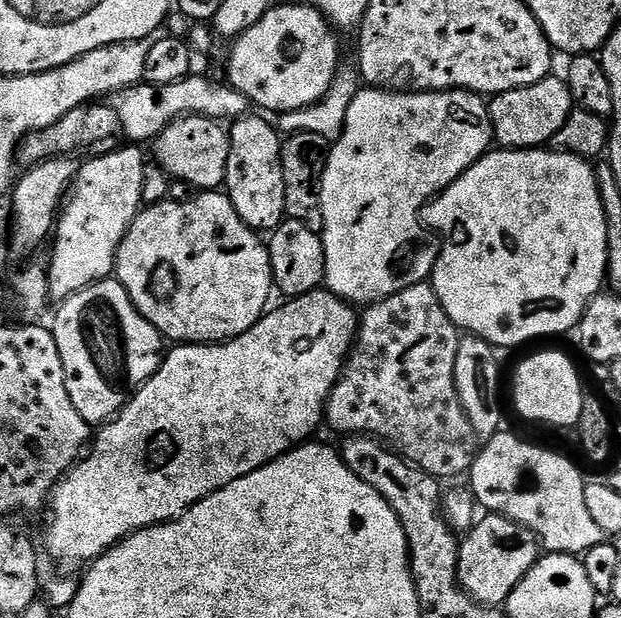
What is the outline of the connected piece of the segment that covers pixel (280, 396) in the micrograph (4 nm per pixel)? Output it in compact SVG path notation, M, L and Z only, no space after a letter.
M318 288L307 292L298 298L288 299L278 310L270 309L261 315L260 320L247 332L243 332L238 338L231 338L227 342L216 344L177 344L173 351L164 355L161 366L144 386L136 391L125 403L125 407L116 416L109 419L96 431L91 442L91 449L80 460L74 462L72 468L65 473L65 477L53 487L49 496L47 511L49 510L49 527L45 530L45 546L49 554L57 562L85 562L92 564L101 554L105 554L116 542L121 542L129 534L137 530L145 530L148 526L158 526L161 522L172 522L180 514L190 510L199 500L211 496L211 492L219 492L231 480L239 480L255 468L263 468L271 460L283 456L288 450L308 443L309 438L320 427L325 413L325 403L329 400L329 394L333 385L341 376L341 370L349 357L359 329L359 314L350 303L342 298L336 298L330 290Z

